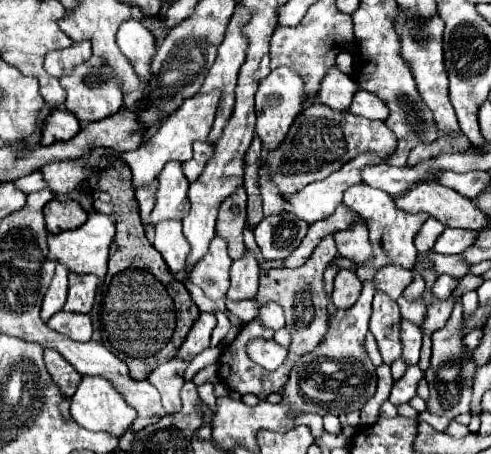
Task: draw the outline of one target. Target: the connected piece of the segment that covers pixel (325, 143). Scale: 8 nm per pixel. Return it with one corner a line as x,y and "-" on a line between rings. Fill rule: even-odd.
310,104
294,120
290,134
280,144
280,148
268,152
266,166
272,180
278,184
280,194
290,196
302,190
306,184
330,176
334,170
342,168
348,160
356,158
362,152
378,152
378,156
386,156
386,152
392,154
396,146
398,140
394,132
380,120
368,120
350,112
338,112
324,104

